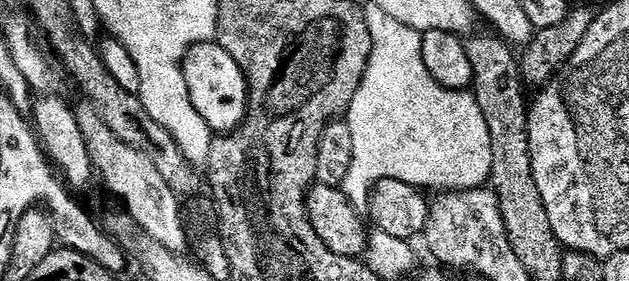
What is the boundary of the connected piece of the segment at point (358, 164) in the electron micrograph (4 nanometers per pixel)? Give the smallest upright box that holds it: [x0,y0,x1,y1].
[342,20,492,210]

